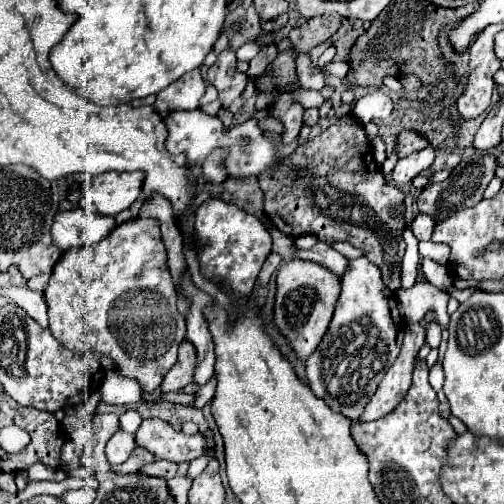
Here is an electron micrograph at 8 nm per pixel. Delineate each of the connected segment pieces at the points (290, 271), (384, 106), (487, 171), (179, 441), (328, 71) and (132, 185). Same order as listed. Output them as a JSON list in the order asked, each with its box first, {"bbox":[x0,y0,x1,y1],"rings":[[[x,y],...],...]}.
[{"bbox":[274,259,340,361],"rings":[[[292,259],[280,267],[276,275],[274,325],[286,337],[298,361],[306,361],[320,345],[332,321],[338,295],[340,295],[340,277],[318,263]]]},{"bbox":[354,91,392,123],"rings":[[[370,91],[368,95],[360,97],[356,107],[354,107],[354,117],[360,123],[368,123],[372,119],[388,119],[392,115],[392,99],[386,91]]]},{"bbox":[418,153,498,221],"rings":[[[486,153],[482,157],[474,157],[474,159],[470,157],[470,159],[460,161],[446,181],[436,183],[436,185],[428,185],[420,193],[420,197],[418,197],[418,209],[422,213],[432,213],[436,217],[436,221],[442,221],[444,217],[450,217],[452,213],[456,213],[460,209],[474,207],[482,199],[484,189],[490,183],[490,179],[494,177],[496,167],[498,167],[498,157],[490,155],[490,153]]]},{"bbox":[136,419,206,463],"rings":[[[144,419],[136,431],[136,443],[148,449],[156,459],[176,463],[192,461],[206,451],[206,441],[202,435],[186,437],[162,419]]]},{"bbox":[322,61,348,79],"rings":[[[332,61],[332,63],[328,63],[328,65],[322,67],[322,73],[324,73],[326,77],[332,75],[332,77],[340,77],[340,79],[342,79],[342,77],[348,73],[348,63],[334,63],[334,61]]]},{"bbox":[92,171,144,217],"rings":[[[106,171],[102,175],[96,175],[92,179],[92,199],[98,213],[114,217],[116,213],[128,209],[140,197],[142,185],[144,185],[142,171],[130,173]]]}]

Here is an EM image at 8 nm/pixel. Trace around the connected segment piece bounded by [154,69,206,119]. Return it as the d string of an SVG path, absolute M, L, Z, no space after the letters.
M194 69L170 83L164 91L156 93L154 109L166 119L172 111L190 111L200 107L200 99L206 91L206 83L202 79L200 69Z

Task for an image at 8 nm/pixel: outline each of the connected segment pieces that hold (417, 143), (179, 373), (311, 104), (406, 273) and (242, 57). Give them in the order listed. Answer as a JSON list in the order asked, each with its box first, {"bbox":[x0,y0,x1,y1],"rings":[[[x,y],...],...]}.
[{"bbox":[398,129,428,157],"rings":[[[406,129],[398,135],[398,155],[400,157],[406,157],[424,147],[428,147],[428,139],[414,129]]]},{"bbox":[162,339,196,393],"rings":[[[184,339],[180,343],[176,365],[168,371],[168,375],[162,381],[162,391],[168,393],[186,387],[188,383],[192,383],[194,371],[196,371],[196,347]]]},{"bbox":[292,88,326,109],"rings":[[[298,88],[292,92],[293,97],[304,108],[316,108],[319,109],[326,99],[316,90],[305,90]]]},{"bbox":[402,229,420,289],"rings":[[[404,229],[403,237],[407,247],[406,253],[404,253],[404,261],[402,261],[402,287],[408,289],[416,283],[420,255],[418,255],[418,241],[416,241],[412,231]]]},{"bbox":[236,43,260,61],"rings":[[[246,43],[246,45],[242,45],[242,47],[236,51],[236,55],[238,55],[238,61],[250,61],[250,59],[254,59],[254,57],[258,55],[258,51],[260,51],[258,45]]]}]

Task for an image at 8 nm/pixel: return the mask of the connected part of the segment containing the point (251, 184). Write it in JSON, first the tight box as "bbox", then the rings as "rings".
{"bbox":[220,177,264,217],"rings":[[[246,177],[246,179],[226,179],[222,183],[222,193],[220,199],[238,205],[240,209],[262,217],[264,207],[262,207],[262,189],[258,185],[256,177]]]}

